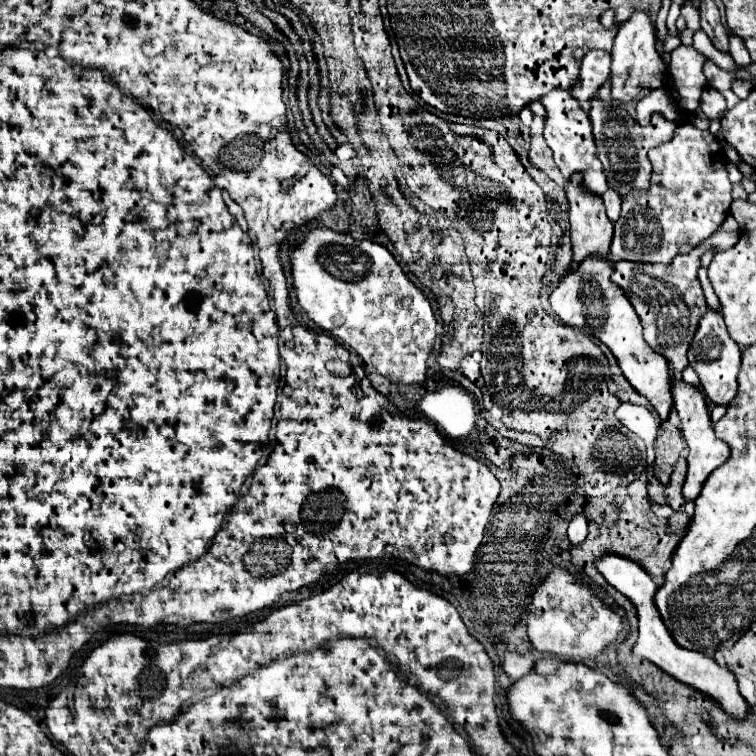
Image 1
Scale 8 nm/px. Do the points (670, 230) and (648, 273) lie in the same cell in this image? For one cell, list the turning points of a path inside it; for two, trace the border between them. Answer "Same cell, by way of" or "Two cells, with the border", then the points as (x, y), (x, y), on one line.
Two cells, with the border (614, 261), (663, 263), (664, 265), (669, 265), (676, 255), (690, 252), (695, 246), (701, 244), (720, 229)

